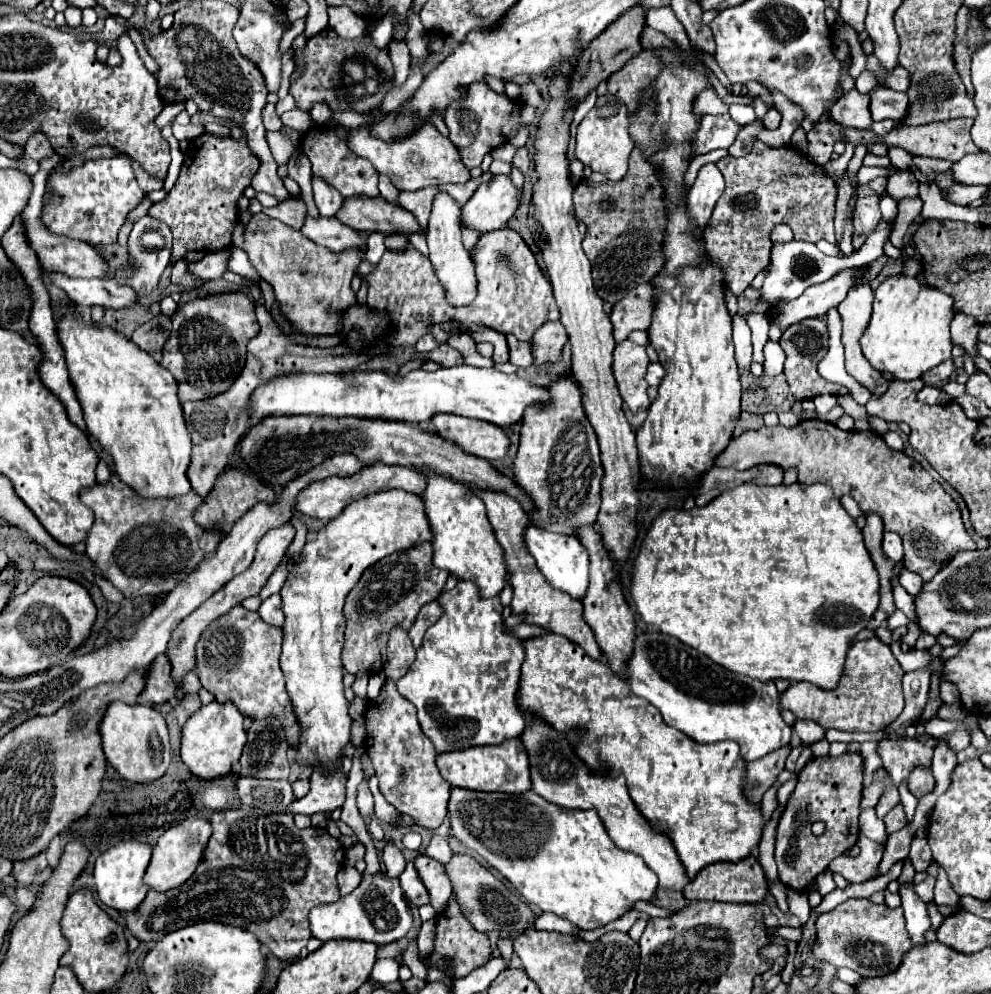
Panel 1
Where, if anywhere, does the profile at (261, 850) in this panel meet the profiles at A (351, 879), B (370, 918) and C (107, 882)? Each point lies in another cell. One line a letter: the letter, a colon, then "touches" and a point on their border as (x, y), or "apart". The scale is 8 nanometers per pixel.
A: touches (336, 880)
B: touches (313, 908)
C: touches (138, 905)

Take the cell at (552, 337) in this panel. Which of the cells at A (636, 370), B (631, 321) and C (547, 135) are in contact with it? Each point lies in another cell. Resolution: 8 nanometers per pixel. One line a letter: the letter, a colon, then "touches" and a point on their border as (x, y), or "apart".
A: apart
B: apart
C: touches (564, 328)

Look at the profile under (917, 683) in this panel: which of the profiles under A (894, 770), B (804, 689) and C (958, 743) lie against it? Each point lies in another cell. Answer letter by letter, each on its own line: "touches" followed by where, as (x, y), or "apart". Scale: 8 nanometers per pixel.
A: touches (895, 738)
B: touches (903, 701)
C: apart

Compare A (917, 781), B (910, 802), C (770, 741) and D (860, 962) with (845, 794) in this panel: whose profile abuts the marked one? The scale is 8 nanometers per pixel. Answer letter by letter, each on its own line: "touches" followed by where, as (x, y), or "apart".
A: apart
B: apart
C: apart
D: apart

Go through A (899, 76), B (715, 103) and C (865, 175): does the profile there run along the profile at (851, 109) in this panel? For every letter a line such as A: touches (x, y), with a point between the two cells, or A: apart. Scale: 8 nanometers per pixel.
A: apart
B: apart
C: apart

